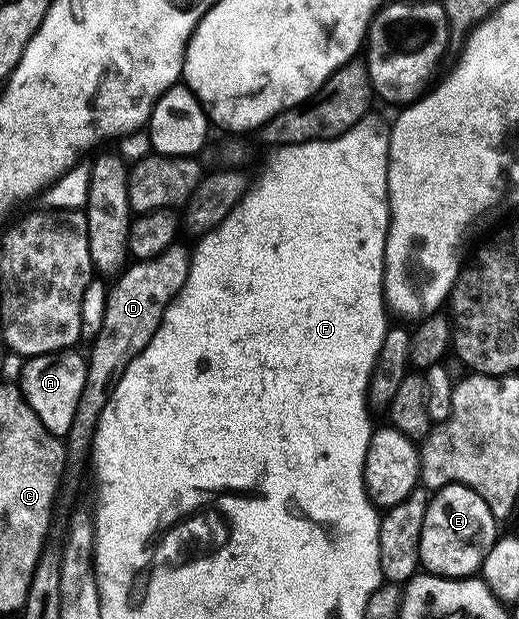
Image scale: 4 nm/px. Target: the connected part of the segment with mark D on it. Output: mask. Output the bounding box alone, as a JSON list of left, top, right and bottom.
[65,242,191,464]

